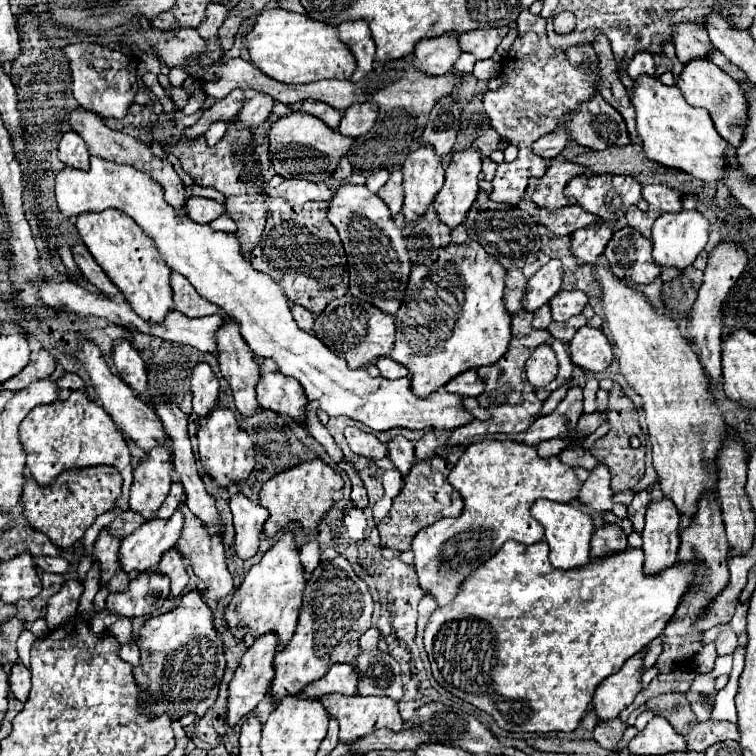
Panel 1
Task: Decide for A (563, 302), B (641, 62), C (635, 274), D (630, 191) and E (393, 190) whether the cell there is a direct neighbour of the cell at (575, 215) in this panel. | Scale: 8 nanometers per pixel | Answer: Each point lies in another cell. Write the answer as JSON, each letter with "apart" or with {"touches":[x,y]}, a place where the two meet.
{"A":"apart","B":"apart","C":"apart","D":{"touches":[588,211]},"E":"apart"}

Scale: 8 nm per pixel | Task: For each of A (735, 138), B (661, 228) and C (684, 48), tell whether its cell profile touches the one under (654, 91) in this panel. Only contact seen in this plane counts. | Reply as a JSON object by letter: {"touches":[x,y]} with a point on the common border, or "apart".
{"A":{"touches":[705,109]},"B":"apart","C":"apart"}

